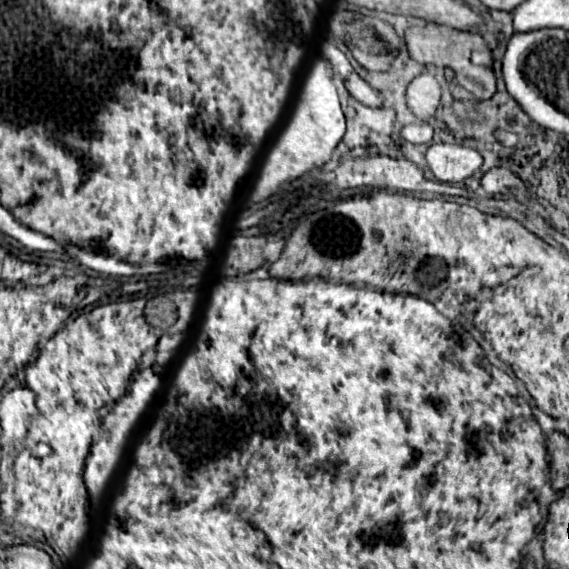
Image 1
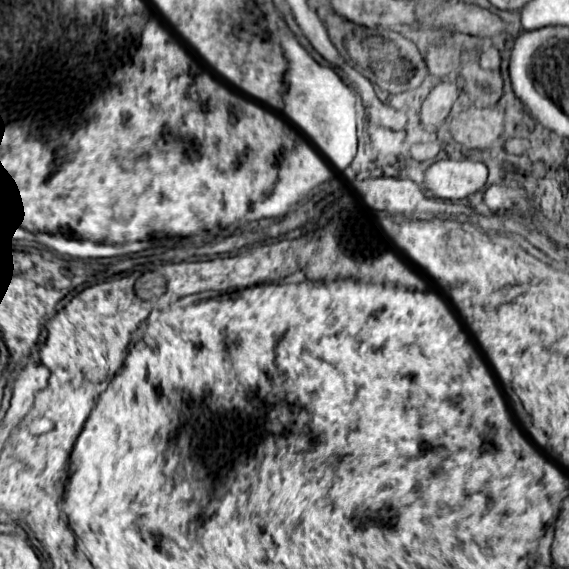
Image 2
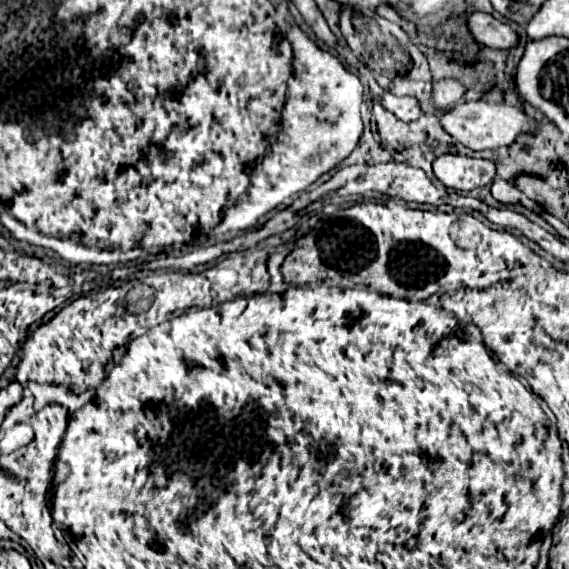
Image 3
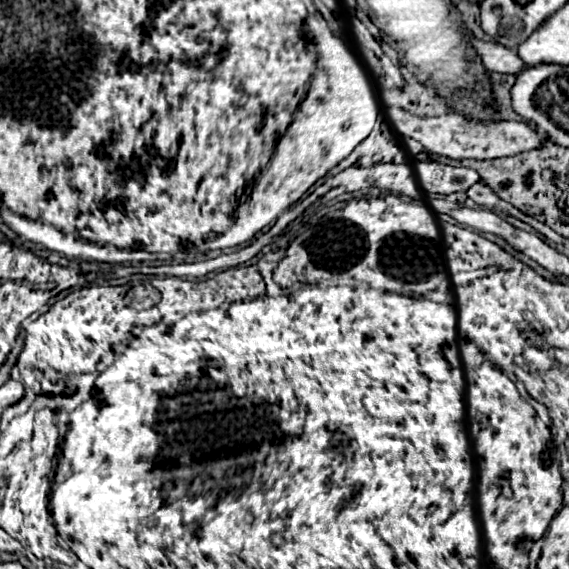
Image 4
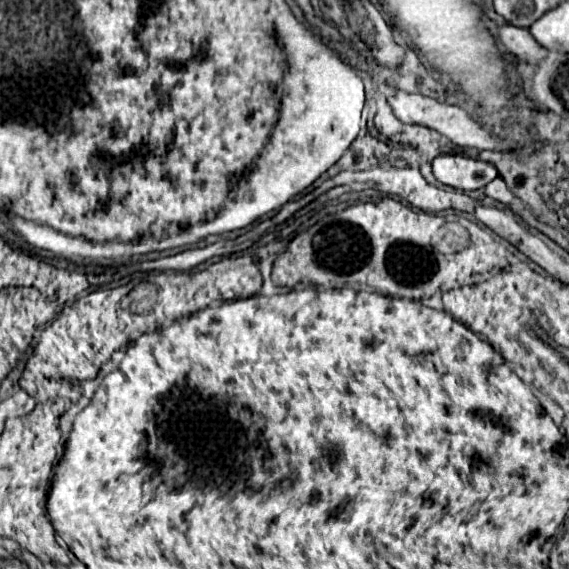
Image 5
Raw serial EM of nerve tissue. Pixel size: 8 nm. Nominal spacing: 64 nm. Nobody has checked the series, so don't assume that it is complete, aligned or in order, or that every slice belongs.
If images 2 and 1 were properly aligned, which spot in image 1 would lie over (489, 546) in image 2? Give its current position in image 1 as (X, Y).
(484, 550)

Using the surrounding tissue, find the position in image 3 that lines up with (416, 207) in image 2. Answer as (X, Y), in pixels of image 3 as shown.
(429, 194)

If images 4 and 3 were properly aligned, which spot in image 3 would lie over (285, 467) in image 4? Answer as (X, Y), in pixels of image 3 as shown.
(271, 473)

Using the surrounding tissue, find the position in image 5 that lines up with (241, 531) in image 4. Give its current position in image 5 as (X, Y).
(227, 528)

